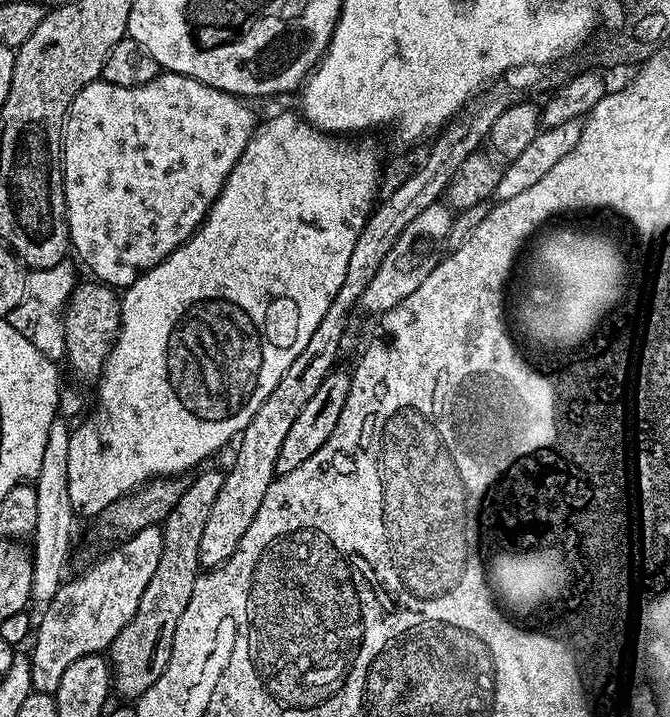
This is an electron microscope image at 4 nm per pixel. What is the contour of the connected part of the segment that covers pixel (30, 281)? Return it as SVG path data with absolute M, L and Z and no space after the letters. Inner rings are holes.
M65 257L56 266L31 269L27 276L27 294L22 302L6 317L10 326L17 330L36 349L54 361L61 361L66 354L65 350L65 322L64 309L75 287L77 265L71 257Z

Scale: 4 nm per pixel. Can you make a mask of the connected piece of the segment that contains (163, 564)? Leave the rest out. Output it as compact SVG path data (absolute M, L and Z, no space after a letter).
M199 472L191 477L192 481L187 481L184 493L178 502L174 502L170 514L164 519L162 558L158 561L158 570L154 570L154 578L150 578L142 593L142 602L138 602L134 618L122 626L118 638L114 638L112 645L106 649L106 659L112 665L115 691L121 692L124 698L139 698L150 690L150 686L159 684L170 662L178 618L182 618L182 610L192 604L194 582L202 576L198 545L202 542L202 533L206 521L210 519L210 509L218 498L218 490L222 490L224 472Z

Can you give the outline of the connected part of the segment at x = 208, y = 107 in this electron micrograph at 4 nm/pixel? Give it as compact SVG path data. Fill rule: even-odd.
M161 71L146 86L114 86L107 84L102 78L86 85L74 98L68 111L68 119L64 121L64 142L62 145L62 163L64 165L64 201L68 211L68 238L74 252L80 255L79 263L93 272L99 283L111 286L116 290L123 290L136 281L143 272L149 272L158 266L178 246L182 246L195 232L200 224L208 217L208 211L219 198L222 186L234 170L238 158L242 158L242 150L250 142L256 130L258 117L247 108L245 101L231 92L224 92L214 86L206 86L189 76L177 72Z

